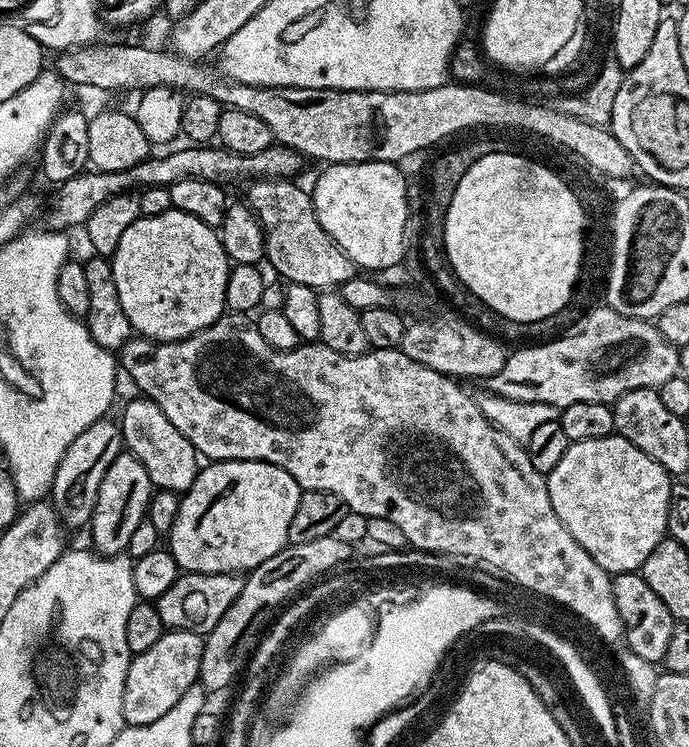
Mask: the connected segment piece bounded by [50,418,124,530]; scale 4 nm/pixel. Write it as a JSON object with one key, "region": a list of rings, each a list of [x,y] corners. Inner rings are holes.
{"region":[[[105,418],[94,422],[94,426],[86,426],[70,446],[66,446],[66,454],[62,454],[62,462],[58,462],[58,470],[54,474],[54,482],[50,489],[50,499],[60,516],[65,529],[80,528],[92,519],[94,502],[98,498],[98,486],[102,486],[102,478],[106,470],[110,470],[110,462],[118,458],[124,448],[124,436],[120,433],[120,425],[115,419]]]}

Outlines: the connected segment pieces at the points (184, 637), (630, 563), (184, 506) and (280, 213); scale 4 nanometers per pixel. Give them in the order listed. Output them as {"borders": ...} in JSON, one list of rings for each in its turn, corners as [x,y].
{"borders":[[[[165,630],[162,638],[150,646],[150,650],[135,653],[128,663],[124,683],[122,710],[125,725],[146,726],[162,718],[162,714],[167,714],[178,703],[178,698],[182,698],[190,686],[198,683],[203,649],[204,636],[201,633]]],[[[613,434],[569,443],[562,462],[546,479],[554,514],[609,574],[639,572],[650,550],[665,539],[673,477],[626,438]]],[[[218,460],[201,467],[190,490],[180,496],[180,509],[170,533],[170,551],[184,572],[247,574],[288,544],[290,518],[298,510],[300,483],[286,470],[261,460]]],[[[255,179],[247,185],[248,197],[246,203],[260,219],[264,231],[264,255],[266,264],[277,272],[281,281],[298,286],[310,286],[317,290],[336,290],[341,284],[350,282],[350,278],[358,275],[358,269],[344,251],[326,234],[322,222],[318,222],[318,214],[314,210],[312,193],[307,187],[299,188],[295,179],[262,180]]]]}

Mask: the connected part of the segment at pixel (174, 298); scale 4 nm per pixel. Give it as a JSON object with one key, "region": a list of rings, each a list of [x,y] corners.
{"region":[[[169,210],[153,216],[141,216],[134,226],[126,229],[126,234],[122,234],[122,242],[118,242],[118,250],[110,259],[122,310],[126,310],[126,318],[130,318],[133,333],[145,340],[185,340],[198,330],[211,326],[226,311],[228,255],[224,252],[217,229],[206,226],[190,214]]]}

